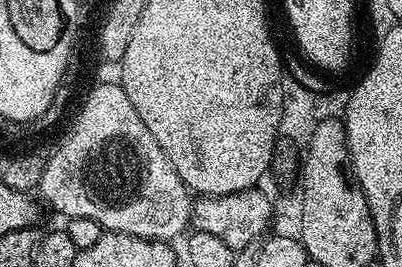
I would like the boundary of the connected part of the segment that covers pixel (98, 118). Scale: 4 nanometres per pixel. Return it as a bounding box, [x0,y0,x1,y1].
[36,82,192,242]

